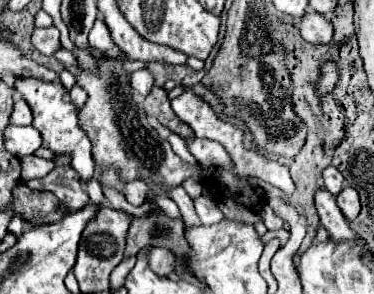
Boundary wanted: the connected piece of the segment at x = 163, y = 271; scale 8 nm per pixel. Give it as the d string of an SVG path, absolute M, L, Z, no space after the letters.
M153 247L151 249L151 269L157 275L161 275L161 277L171 275L173 265L175 265L175 255L171 253L171 249L163 249L163 247Z

